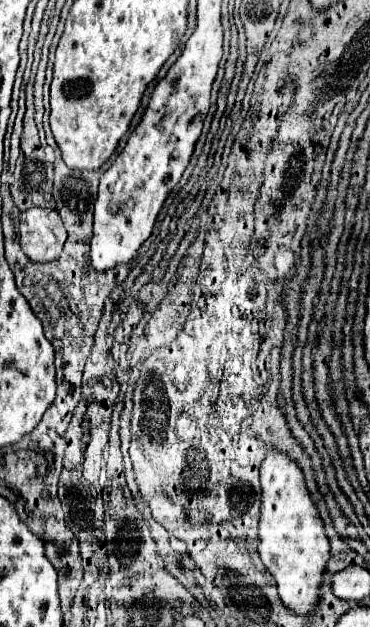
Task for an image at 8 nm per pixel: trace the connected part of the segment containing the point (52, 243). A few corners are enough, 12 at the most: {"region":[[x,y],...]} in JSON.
{"region":[[56,210],[20,214],[20,246],[34,262],[56,260],[66,228]]}

